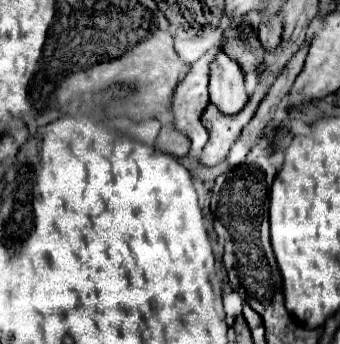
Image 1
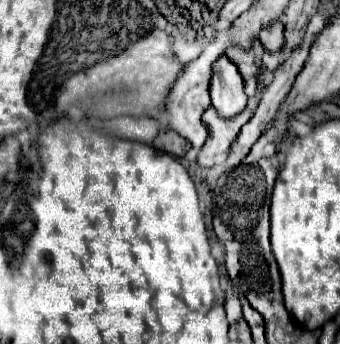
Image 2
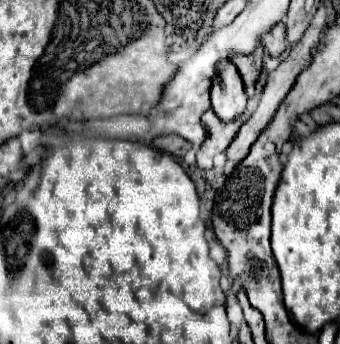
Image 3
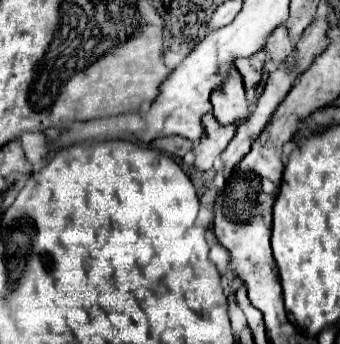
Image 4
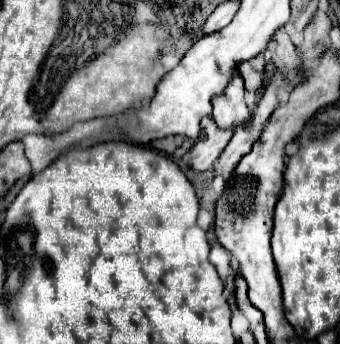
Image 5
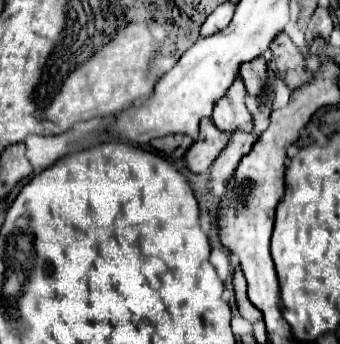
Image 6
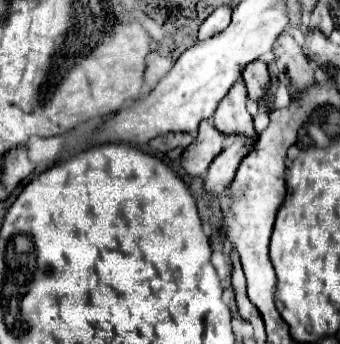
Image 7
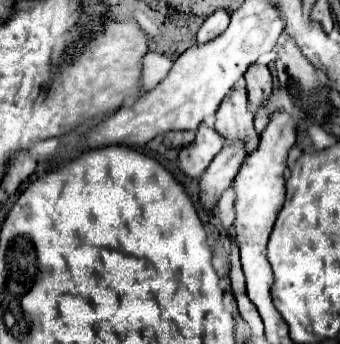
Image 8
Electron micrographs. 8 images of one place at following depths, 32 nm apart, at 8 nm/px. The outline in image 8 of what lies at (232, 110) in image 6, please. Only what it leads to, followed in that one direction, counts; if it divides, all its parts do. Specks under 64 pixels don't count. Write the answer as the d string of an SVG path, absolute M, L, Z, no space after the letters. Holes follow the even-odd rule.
M236 90L230 100L224 100L216 114L216 132L232 142L242 142L246 152L258 148L258 134L252 126L252 114L248 112L246 90Z

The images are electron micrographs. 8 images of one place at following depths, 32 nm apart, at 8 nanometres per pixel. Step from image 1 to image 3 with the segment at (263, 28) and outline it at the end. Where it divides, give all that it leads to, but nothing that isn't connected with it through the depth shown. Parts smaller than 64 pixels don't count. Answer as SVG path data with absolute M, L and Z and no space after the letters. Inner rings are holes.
M276 24L272 28L272 32L268 32L264 36L264 50L268 50L268 54L272 58L282 58L290 50L290 42L286 40L286 26L284 24Z

